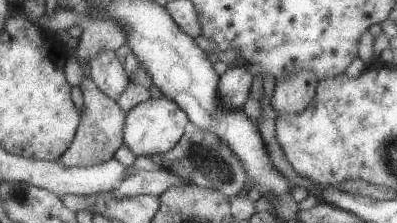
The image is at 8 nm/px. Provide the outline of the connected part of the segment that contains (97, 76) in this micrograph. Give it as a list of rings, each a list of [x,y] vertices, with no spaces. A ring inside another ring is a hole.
[[[113,47],[91,58],[88,61],[87,71],[95,85],[115,101],[130,83],[129,75],[117,58]]]

